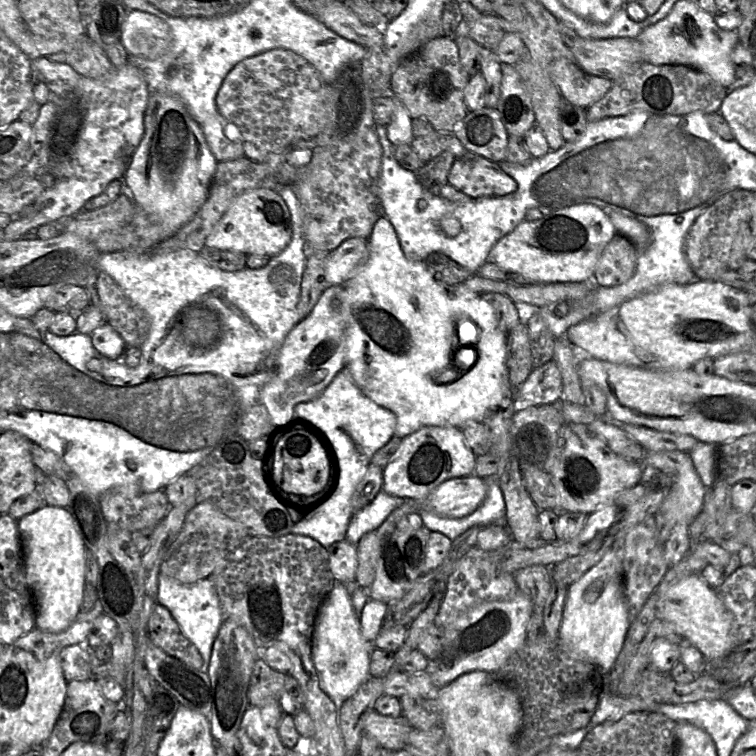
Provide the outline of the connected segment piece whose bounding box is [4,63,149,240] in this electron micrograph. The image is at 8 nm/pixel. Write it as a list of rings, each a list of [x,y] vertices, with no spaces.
[[[130,63],[115,68],[110,74],[101,78],[81,76],[72,91],[53,96],[56,113],[49,135],[40,151],[33,155],[30,167],[21,171],[22,174],[35,177],[41,183],[43,192],[33,203],[36,212],[32,217],[11,216],[12,221],[4,229],[7,240],[21,238],[43,224],[83,210],[86,202],[101,194],[109,183],[114,180],[123,180],[131,158],[143,138],[148,96],[148,85],[143,73]]]

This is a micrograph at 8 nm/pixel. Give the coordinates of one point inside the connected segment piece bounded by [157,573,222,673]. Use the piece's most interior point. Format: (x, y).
(195, 607)

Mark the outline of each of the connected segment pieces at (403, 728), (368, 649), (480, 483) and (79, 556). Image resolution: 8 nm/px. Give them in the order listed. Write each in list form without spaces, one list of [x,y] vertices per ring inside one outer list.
[[[373,709],[365,711],[360,717],[362,734],[372,736],[379,747],[391,751],[403,750],[413,727],[402,717],[383,716]]]
[[[336,583],[321,604],[312,636],[312,659],[321,688],[337,704],[352,695],[370,677],[370,655],[374,649],[361,634],[360,621],[355,614],[348,587]]]
[[[470,475],[443,482],[431,492],[425,501],[417,502],[421,503],[421,508],[426,507],[440,516],[447,518],[462,518],[473,513],[482,504],[486,494],[486,482],[481,478]]]
[[[44,505],[18,520],[18,529],[23,547],[25,578],[36,608],[35,628],[60,633],[72,624],[80,612],[88,549],[68,508]]]

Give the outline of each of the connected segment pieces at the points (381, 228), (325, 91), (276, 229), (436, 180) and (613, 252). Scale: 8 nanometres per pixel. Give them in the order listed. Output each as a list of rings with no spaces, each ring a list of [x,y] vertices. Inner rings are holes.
[[[383,214],[374,224],[372,233],[368,239],[368,246],[369,257],[367,261],[342,284],[343,291],[340,293],[340,300],[342,303],[341,313],[346,324],[345,340],[347,354],[345,369],[350,374],[353,382],[368,398],[395,414],[396,429],[394,436],[403,439],[424,426],[450,426],[458,428],[466,421],[473,421],[474,418],[480,418],[490,405],[496,403],[500,399],[503,390],[515,390],[509,381],[506,366],[507,334],[501,329],[494,309],[488,302],[483,300],[479,294],[468,290],[464,283],[447,285],[438,281],[433,273],[427,268],[424,261],[408,259],[401,248],[394,227]],[[463,322],[468,324],[468,326],[466,326],[467,330],[464,329],[464,331],[462,331],[462,327],[460,327]],[[455,346],[458,348],[455,355],[456,359],[462,355],[462,352],[459,350],[460,347],[472,348],[473,350],[468,351],[474,351],[476,356],[468,361],[467,355],[467,363],[463,368],[463,374],[457,380],[442,383],[444,380],[450,379],[450,375],[440,373],[451,371],[448,370],[451,367],[451,365],[448,366],[448,363]]]
[[[272,49],[260,54],[248,57],[237,63],[225,77],[216,96],[216,106],[218,112],[225,121],[234,125],[237,129],[239,137],[233,139],[240,141],[244,147],[245,156],[253,161],[264,161],[268,154],[282,154],[288,150],[293,150],[293,146],[300,141],[314,139],[326,126],[329,112],[329,85],[327,84],[320,73],[314,68],[305,58],[288,49]]]
[[[259,188],[243,192],[235,199],[208,235],[206,246],[272,258],[288,246],[291,236],[291,215],[285,201],[277,192]]]
[[[443,151],[414,172],[418,182],[431,193],[439,195],[441,187],[448,183],[448,173],[455,159],[452,153]]]
[[[615,234],[605,246],[594,271],[597,286],[613,287],[627,282],[635,273],[638,248],[625,236]]]

